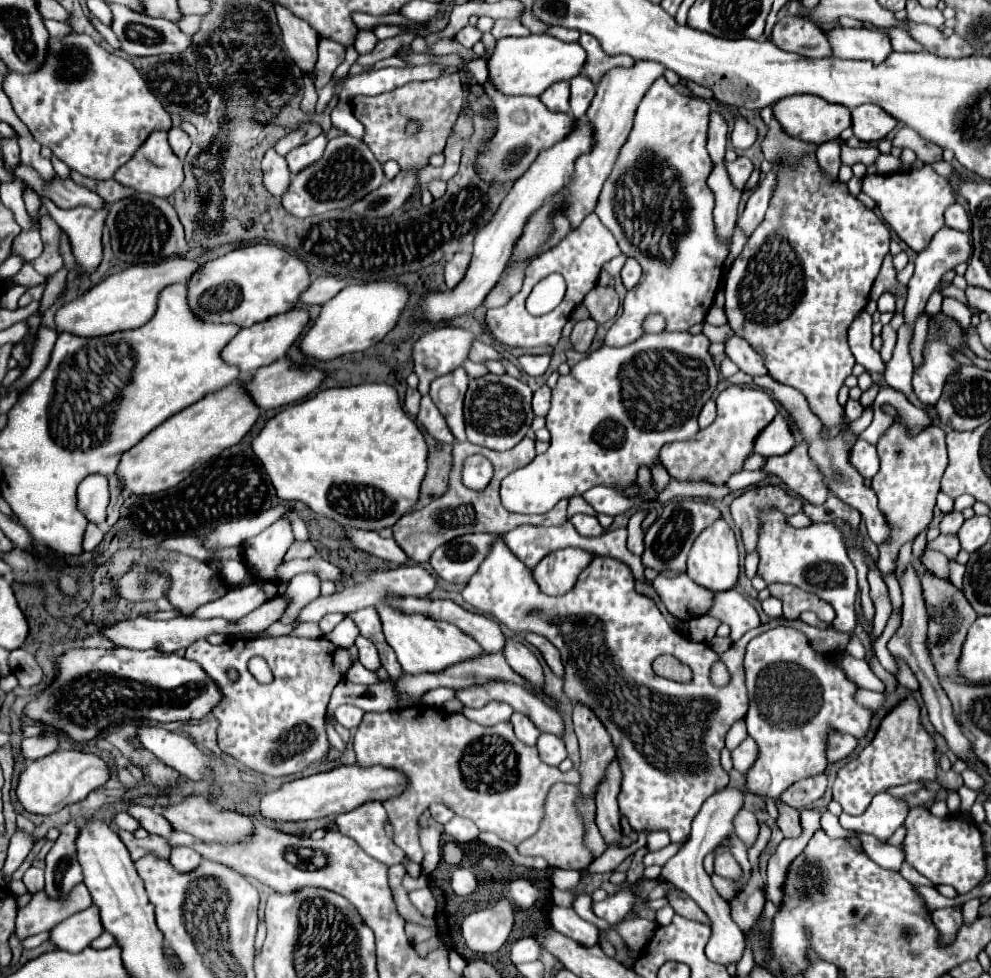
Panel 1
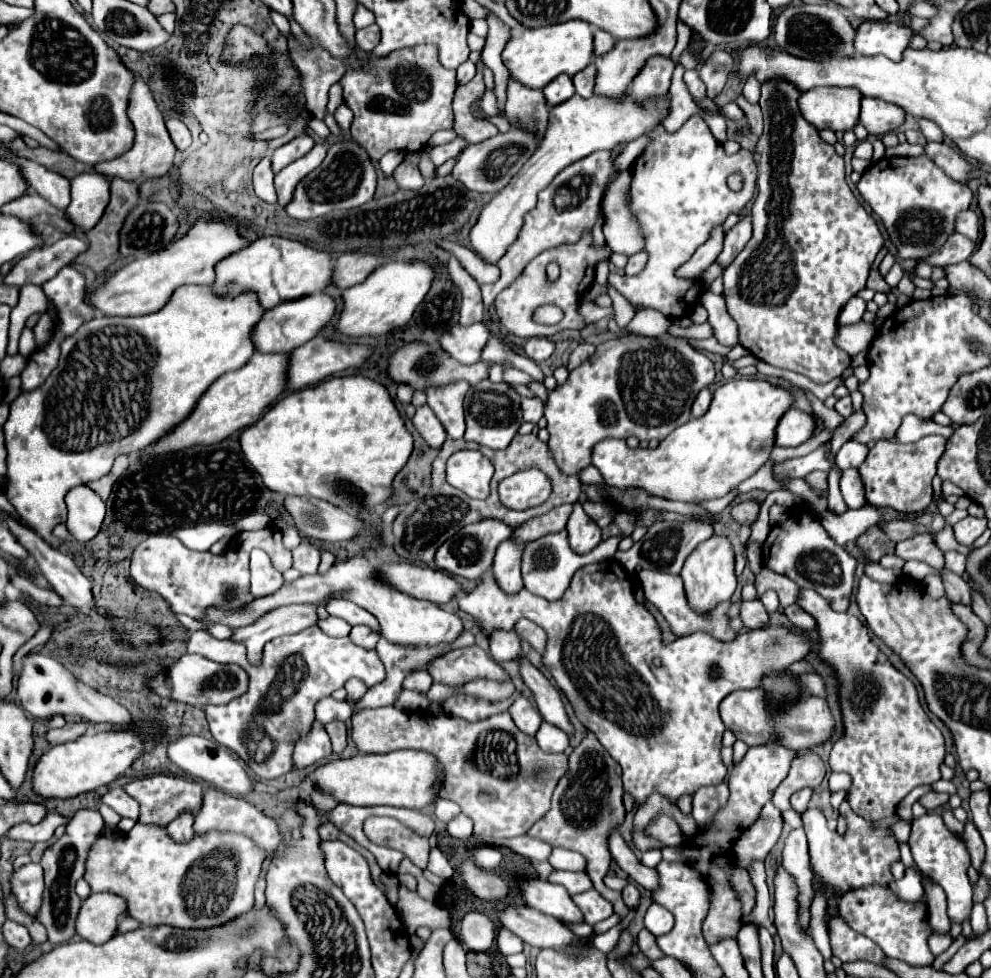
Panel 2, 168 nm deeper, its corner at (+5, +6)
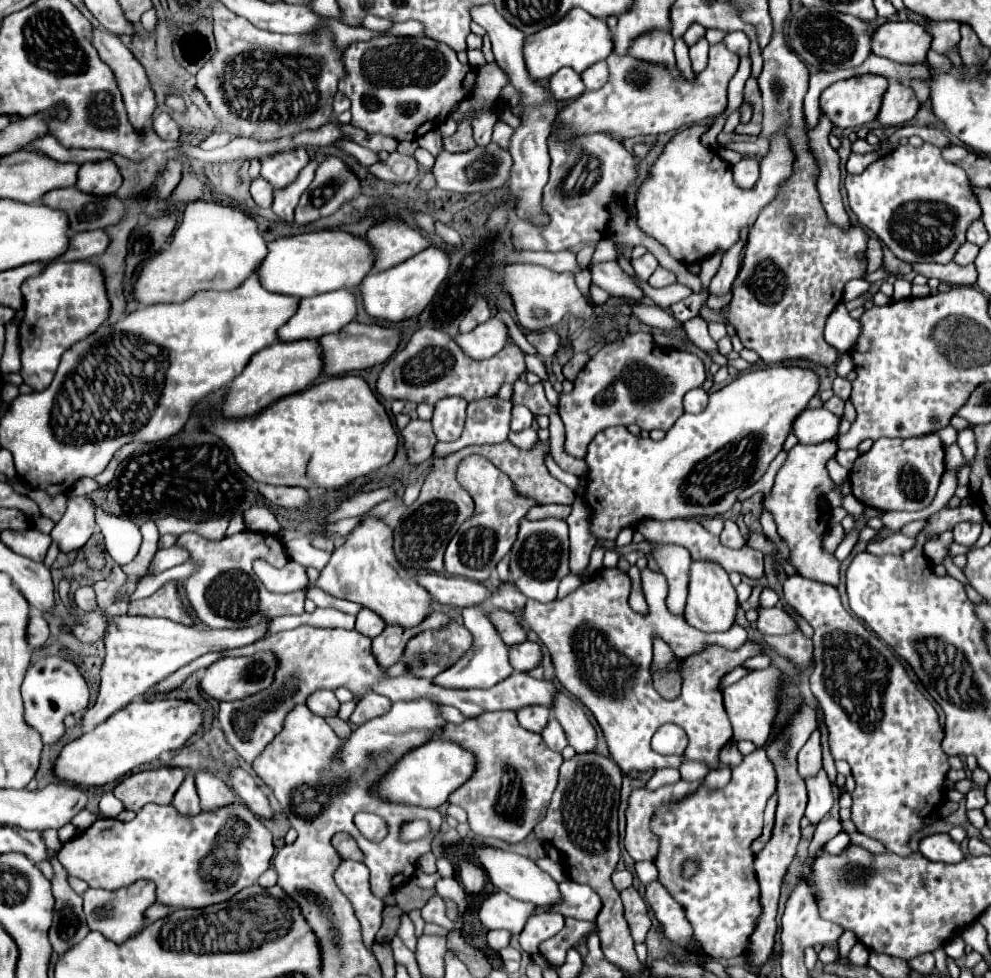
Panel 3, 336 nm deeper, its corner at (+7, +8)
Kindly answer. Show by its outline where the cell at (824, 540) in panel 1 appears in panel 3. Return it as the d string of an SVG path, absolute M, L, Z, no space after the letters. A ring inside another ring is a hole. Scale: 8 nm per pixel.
M833 439L817 445L797 443L791 451L787 451L787 459L775 475L773 493L771 497L765 499L765 507L775 517L777 533L789 547L789 563L797 569L801 577L829 583L833 587L837 587L841 579L841 561L835 559L833 553L827 553L823 549L823 535L827 531L831 517L831 507L825 501L823 489L833 487L833 481L829 479L825 465L829 457L833 457L835 453L837 453L837 443Z

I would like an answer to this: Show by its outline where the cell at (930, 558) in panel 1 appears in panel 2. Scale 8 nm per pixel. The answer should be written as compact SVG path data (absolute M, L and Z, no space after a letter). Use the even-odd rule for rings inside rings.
M947 571L943 573L943 583L945 583L945 593L953 603L961 603L961 605L971 605L973 603L973 595L969 585L955 573Z

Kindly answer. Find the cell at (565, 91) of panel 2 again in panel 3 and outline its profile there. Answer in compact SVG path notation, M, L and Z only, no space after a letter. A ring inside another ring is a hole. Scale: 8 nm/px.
M563 67L555 75L551 75L549 87L551 87L551 93L557 101L571 101L585 91L581 75L571 71L569 67Z

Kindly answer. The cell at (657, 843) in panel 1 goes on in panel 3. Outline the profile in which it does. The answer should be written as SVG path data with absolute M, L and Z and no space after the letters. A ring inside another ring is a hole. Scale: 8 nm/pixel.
M637 861L635 871L637 871L637 877L641 879L643 885L647 885L653 879L657 879L657 867L655 867L653 861Z

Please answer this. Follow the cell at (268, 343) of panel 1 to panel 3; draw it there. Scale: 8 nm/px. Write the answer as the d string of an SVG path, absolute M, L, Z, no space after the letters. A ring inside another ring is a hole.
M337 289L323 295L315 295L309 299L301 299L293 317L279 329L279 341L299 341L299 339L317 339L319 335L327 335L339 331L339 327L347 325L355 317L355 297L349 289Z

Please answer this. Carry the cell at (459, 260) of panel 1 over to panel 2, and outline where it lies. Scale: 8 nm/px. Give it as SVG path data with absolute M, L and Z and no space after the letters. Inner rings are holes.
M451 257L449 261L449 277L455 285L461 289L460 319L461 325L473 325L483 321L483 301L481 301L481 289L477 281L461 267L461 263Z

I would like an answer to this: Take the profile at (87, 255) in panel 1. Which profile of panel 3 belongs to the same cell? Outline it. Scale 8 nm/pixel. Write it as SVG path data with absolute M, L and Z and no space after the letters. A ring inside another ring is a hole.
M113 161L83 163L77 173L75 187L89 195L111 195L119 189L121 175Z

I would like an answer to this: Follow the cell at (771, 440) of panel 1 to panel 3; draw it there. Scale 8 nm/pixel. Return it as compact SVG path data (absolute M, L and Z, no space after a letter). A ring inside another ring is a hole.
M805 409L795 417L791 433L799 439L799 443L815 445L827 439L833 439L839 427L839 417L827 409Z

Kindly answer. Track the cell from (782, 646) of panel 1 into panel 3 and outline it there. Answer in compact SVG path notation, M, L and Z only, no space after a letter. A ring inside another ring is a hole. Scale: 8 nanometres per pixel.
M753 751L733 769L727 787L717 791L699 787L681 803L659 809L651 821L653 833L659 835L659 853L655 857L659 879L685 907L695 939L701 943L705 955L713 959L743 955L747 939L755 929L761 907L751 843L761 835L763 809L775 791L775 765L767 759L765 751ZM687 861L697 865L697 873L689 879L681 877Z

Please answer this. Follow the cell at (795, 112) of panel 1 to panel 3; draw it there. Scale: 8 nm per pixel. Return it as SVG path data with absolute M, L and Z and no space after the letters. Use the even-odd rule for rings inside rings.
M859 75L845 81L837 81L821 93L819 109L835 127L841 127L841 129L861 127L875 121L875 115L879 111L879 99L883 97L885 89L887 89L887 79L881 75Z

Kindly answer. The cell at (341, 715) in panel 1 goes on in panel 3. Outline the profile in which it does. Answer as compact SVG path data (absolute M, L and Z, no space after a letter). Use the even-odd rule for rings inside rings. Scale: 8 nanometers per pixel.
M315 691L309 699L307 699L307 707L317 713L319 717L337 717L339 713L339 701L331 691Z

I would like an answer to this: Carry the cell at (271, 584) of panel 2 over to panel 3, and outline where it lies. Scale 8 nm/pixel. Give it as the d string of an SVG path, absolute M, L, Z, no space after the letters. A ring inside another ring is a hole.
M255 559L253 571L259 577L259 581L267 587L267 591L271 593L291 593L307 585L305 567L295 561L289 561L283 569L277 569L265 559Z

